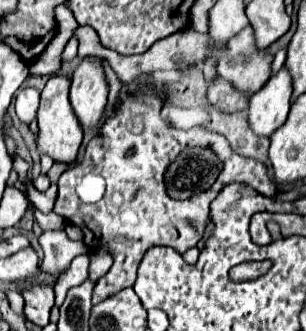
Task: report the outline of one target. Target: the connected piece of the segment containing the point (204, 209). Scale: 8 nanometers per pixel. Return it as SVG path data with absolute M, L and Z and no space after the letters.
M138 84L136 92L122 96L118 110L104 120L98 136L86 144L82 162L76 168L66 170L58 180L54 212L82 230L84 244L88 248L104 244L114 256L112 268L94 284L92 304L110 298L126 286L134 286L138 264L148 248L172 246L176 252L184 254L188 248L196 246L206 224L210 222L210 202L226 184L244 182L268 198L274 198L278 192L282 192L282 188L268 178L268 170L262 162L244 158L240 154L230 154L224 158L224 170L210 190L184 202L172 200L166 194L164 172L168 164L182 152L182 148L212 146L214 142L228 140L222 134L206 128L176 130L166 118L160 116L164 104L166 100L160 84Z

